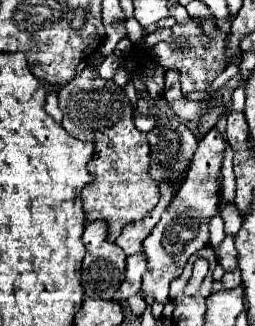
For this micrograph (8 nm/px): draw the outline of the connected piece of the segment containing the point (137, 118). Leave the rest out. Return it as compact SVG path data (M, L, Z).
M136 111L134 113L134 123L136 123L136 127L140 129L140 131L144 131L144 133L148 133L148 131L152 131L152 127L154 127L154 117L152 115L142 115L140 111Z

